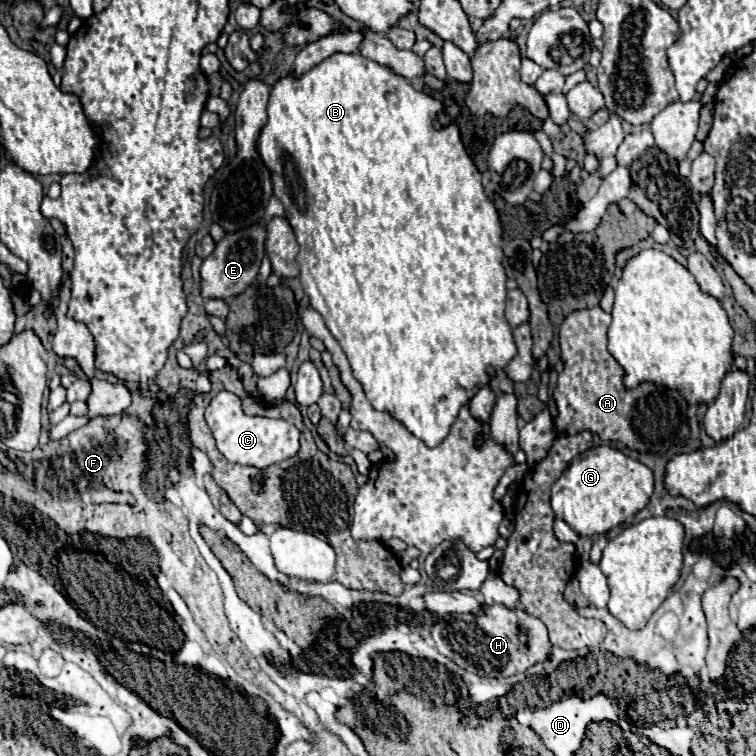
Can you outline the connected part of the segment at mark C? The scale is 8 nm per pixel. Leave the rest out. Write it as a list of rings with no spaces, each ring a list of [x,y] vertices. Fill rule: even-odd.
[[[228,390],[218,392],[210,400],[210,404],[206,406],[206,422],[214,434],[218,450],[228,462],[246,464],[254,468],[268,468],[272,464],[292,458],[300,450],[300,444],[298,444],[300,430],[292,422],[270,420],[264,416],[248,416],[244,414],[242,398]]]

